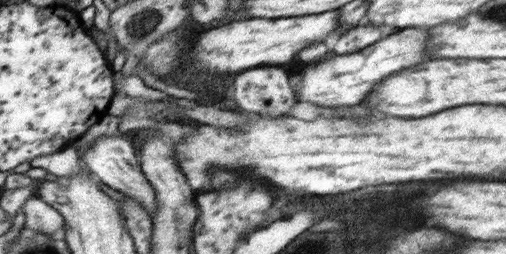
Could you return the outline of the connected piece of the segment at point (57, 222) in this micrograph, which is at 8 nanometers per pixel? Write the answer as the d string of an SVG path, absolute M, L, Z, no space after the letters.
M42 197L29 199L23 211L27 216L26 226L53 236L58 236L60 233L64 235L66 228L64 214Z

